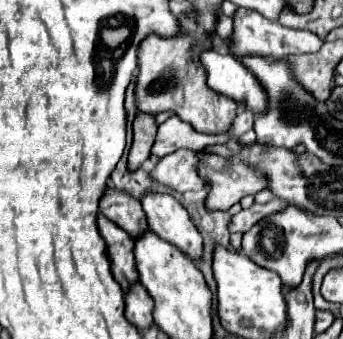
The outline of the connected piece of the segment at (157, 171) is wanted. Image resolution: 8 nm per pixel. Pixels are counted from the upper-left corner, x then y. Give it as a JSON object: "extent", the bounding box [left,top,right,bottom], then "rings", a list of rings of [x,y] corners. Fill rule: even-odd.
{"extent":[150,151,206,193],"rings":[[[176,151],[162,157],[150,171],[150,177],[152,181],[172,187],[178,193],[200,191],[206,187],[204,179],[196,173],[196,153],[188,151]]]}

